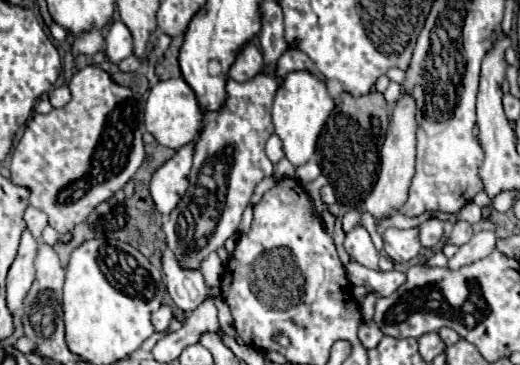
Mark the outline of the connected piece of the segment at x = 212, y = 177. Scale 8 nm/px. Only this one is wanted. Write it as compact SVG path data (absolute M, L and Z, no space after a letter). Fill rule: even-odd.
M288 49L276 61L274 73L266 73L262 69L254 79L250 79L246 83L238 83L234 79L226 79L224 105L218 111L204 111L200 137L196 139L196 145L194 145L192 169L190 169L190 175L188 175L188 181L190 181L188 191L180 199L176 209L170 213L168 221L162 225L166 243L168 243L168 247L172 247L174 255L180 259L182 267L196 267L198 269L202 259L206 259L212 251L216 251L220 245L224 245L228 237L236 235L240 219L242 219L242 213L244 213L244 209L246 209L246 205L250 201L252 189L262 179L274 177L274 165L264 153L264 145L266 145L268 137L274 133L274 125L272 125L272 119L270 119L270 109L272 109L272 99L276 95L276 89L282 85L284 77L288 73L292 73L292 71L308 71L308 73L316 75L320 81L324 81L324 77L316 71L312 59L306 53L302 53L300 49Z

